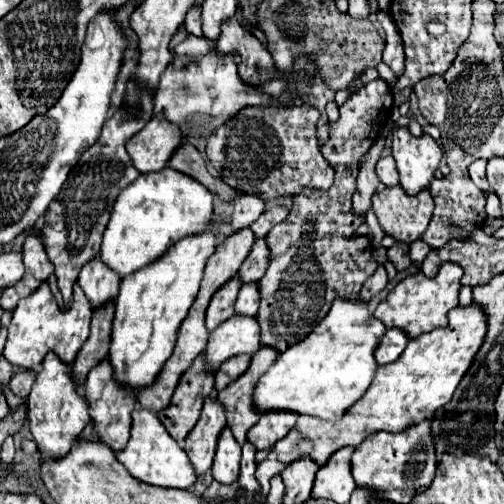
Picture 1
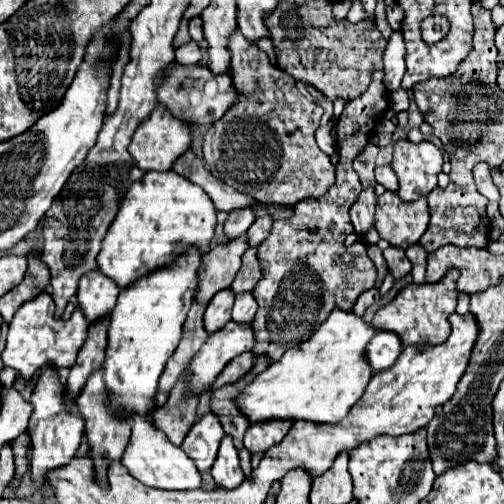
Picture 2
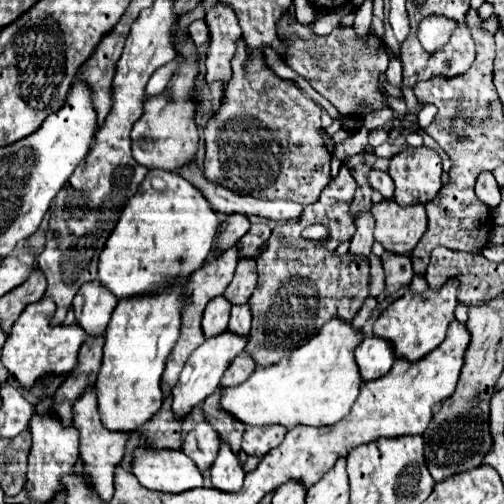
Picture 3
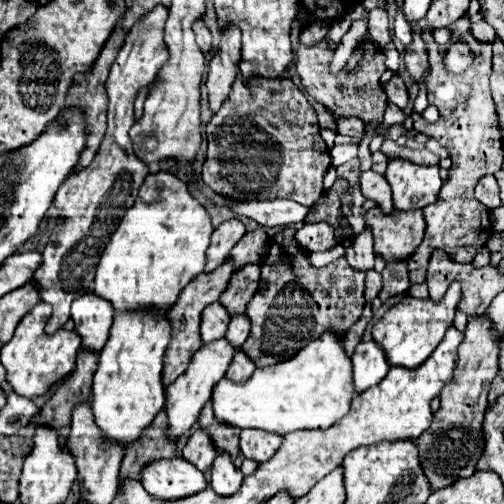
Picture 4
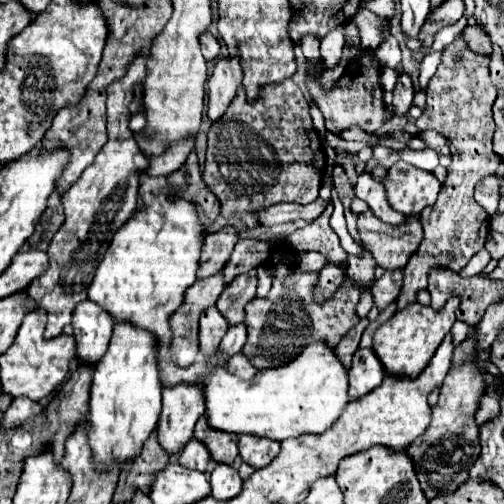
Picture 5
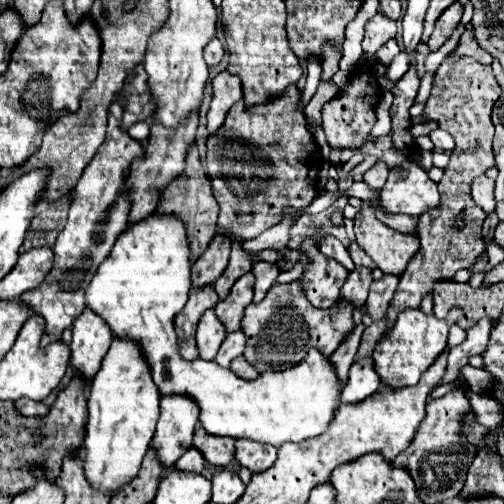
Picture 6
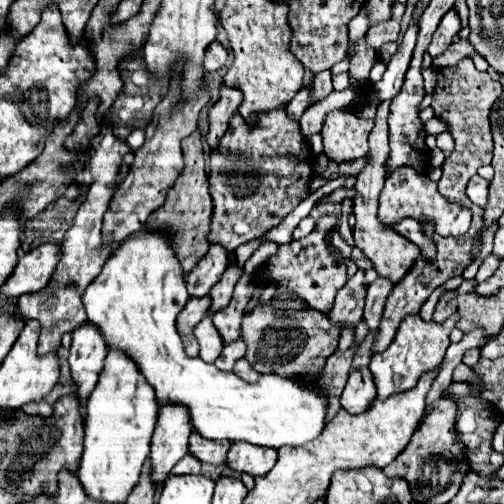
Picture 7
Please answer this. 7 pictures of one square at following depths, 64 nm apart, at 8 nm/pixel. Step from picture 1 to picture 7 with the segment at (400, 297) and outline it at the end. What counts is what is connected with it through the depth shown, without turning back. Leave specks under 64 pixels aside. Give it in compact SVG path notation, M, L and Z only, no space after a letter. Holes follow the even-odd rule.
M408 316L406 320L402 320L392 344L384 352L372 356L372 362L370 362L370 372L376 380L378 398L386 400L392 394L406 392L406 390L410 390L418 384L418 378L424 372L438 368L440 360L444 358L446 348L450 346L448 336L450 336L452 328L454 326L442 326L442 324L436 324L436 322L428 324L420 316Z

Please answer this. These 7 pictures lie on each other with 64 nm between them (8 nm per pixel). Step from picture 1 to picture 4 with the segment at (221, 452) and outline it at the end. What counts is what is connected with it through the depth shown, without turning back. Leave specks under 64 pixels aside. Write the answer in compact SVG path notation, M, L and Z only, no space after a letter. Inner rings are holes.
M222 454L212 464L212 480L210 486L220 496L232 496L242 486L242 472L232 464L230 456Z

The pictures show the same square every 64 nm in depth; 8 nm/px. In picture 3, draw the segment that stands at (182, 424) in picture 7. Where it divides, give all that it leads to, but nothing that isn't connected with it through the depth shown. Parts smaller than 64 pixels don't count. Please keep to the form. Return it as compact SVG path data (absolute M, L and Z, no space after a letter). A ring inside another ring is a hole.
M224 332L224 334L216 336L216 338L208 338L200 348L196 348L192 352L192 356L188 358L188 362L186 362L182 374L180 374L178 384L172 388L172 412L174 412L174 416L178 420L186 418L200 402L206 400L206 396L210 396L218 388L224 370L244 350L246 342L248 342L246 336Z

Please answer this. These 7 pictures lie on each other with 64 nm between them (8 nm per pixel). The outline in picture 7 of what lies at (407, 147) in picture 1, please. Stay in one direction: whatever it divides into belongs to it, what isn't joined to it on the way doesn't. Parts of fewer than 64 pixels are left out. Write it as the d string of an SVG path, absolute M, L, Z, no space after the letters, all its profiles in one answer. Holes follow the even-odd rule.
M402 166L402 168L396 168L386 178L386 184L380 192L378 220L384 226L392 226L392 224L400 222L402 218L414 218L418 222L428 222L428 224L432 224L434 232L438 232L440 236L456 238L456 236L462 236L464 232L468 232L470 220L472 220L472 210L460 202L450 202L448 198L438 194L436 182L432 182L428 176L418 174L410 166Z

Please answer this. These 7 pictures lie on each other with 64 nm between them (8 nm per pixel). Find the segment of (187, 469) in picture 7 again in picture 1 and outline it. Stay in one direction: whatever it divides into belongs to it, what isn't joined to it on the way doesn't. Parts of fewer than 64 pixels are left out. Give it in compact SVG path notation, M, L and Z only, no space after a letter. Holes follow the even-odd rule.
M206 398L198 424L192 428L192 432L182 444L198 476L202 476L212 466L216 442L224 426L226 426L226 416L222 404L216 398L212 400Z

